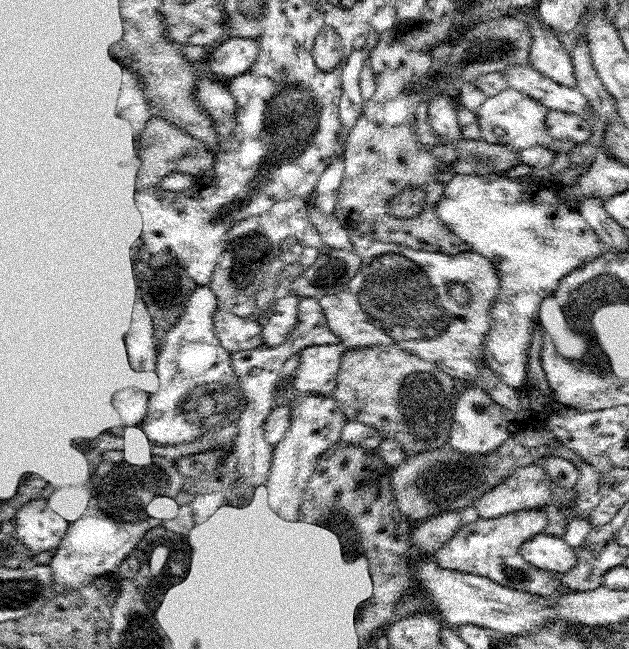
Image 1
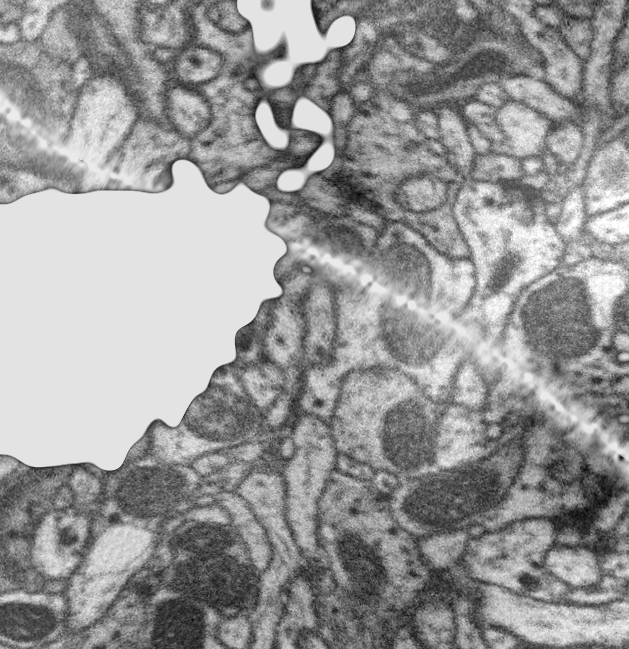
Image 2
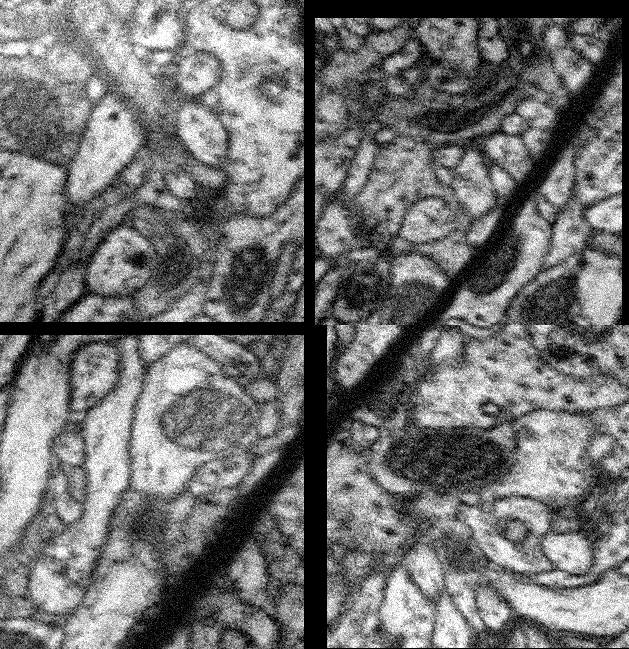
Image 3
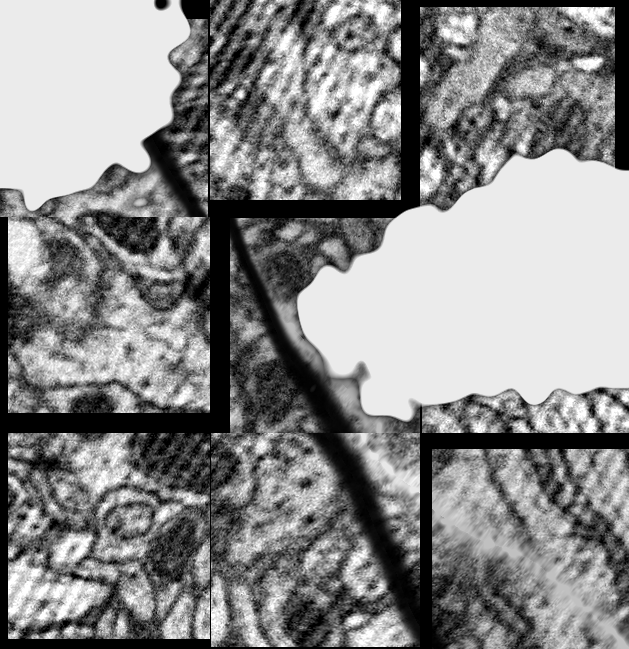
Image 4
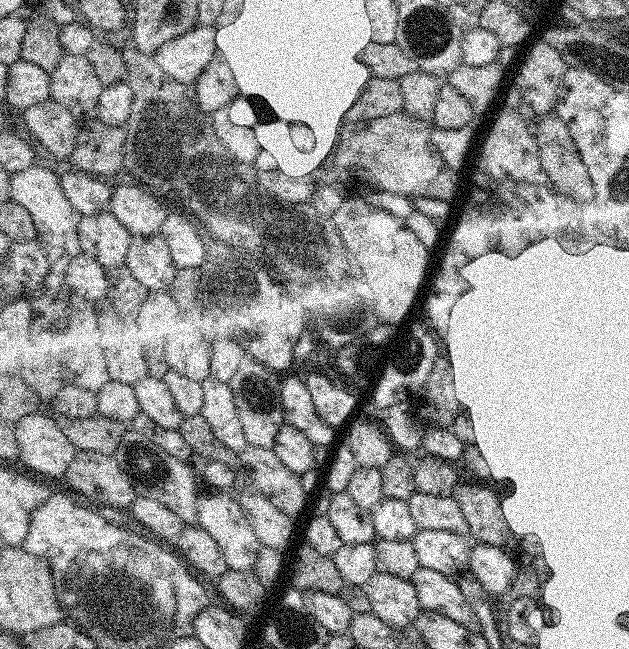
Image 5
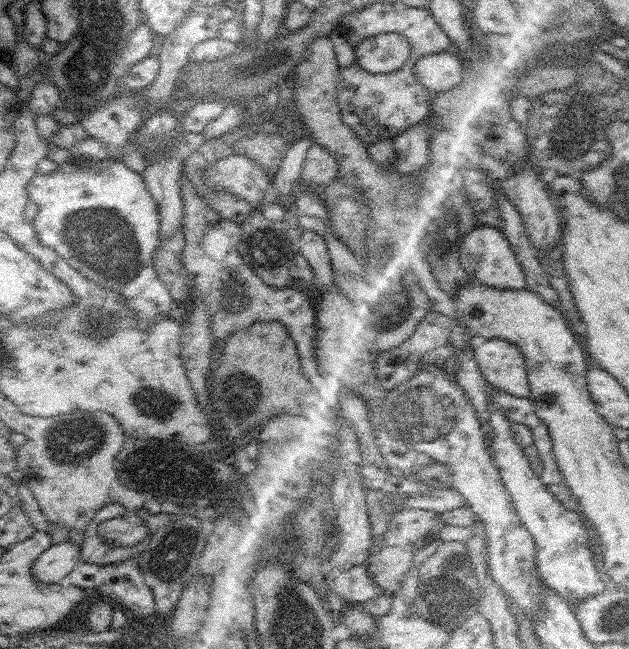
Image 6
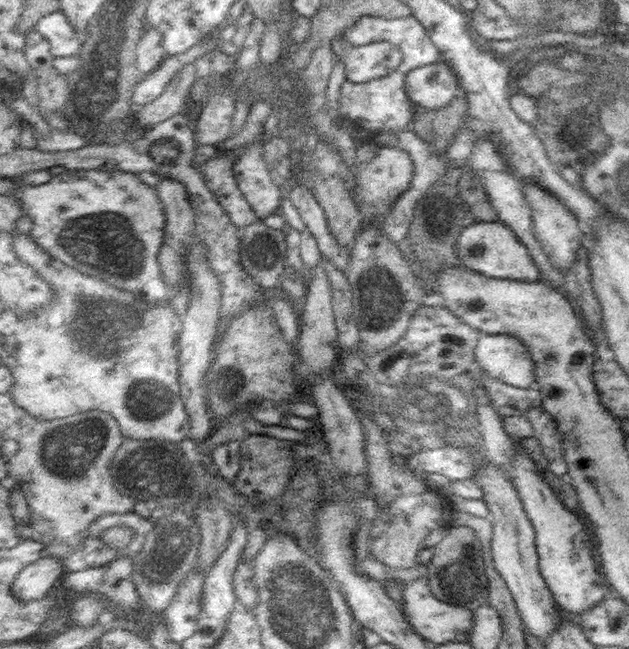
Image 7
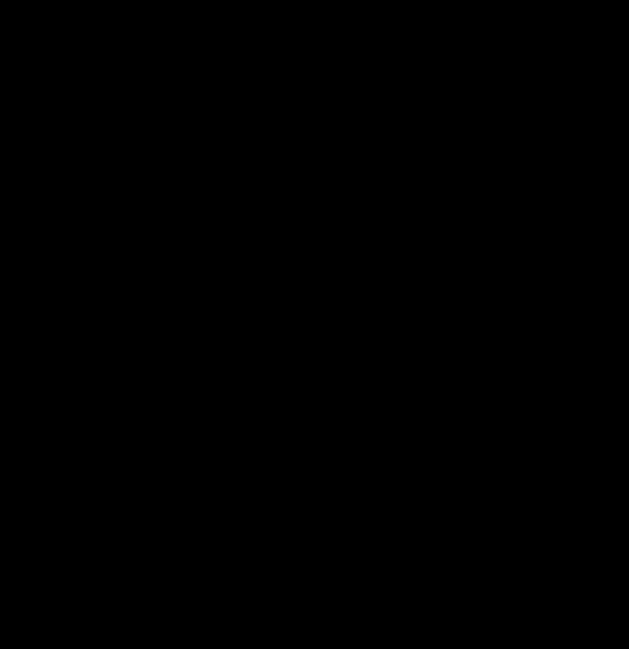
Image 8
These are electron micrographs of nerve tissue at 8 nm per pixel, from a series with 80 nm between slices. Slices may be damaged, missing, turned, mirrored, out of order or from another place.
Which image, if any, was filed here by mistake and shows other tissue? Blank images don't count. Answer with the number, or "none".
5

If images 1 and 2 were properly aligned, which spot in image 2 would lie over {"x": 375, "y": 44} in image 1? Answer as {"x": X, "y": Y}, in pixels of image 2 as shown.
{"x": 371, "y": 47}

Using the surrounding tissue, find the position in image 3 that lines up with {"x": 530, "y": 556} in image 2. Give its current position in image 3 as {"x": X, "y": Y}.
{"x": 520, "y": 532}

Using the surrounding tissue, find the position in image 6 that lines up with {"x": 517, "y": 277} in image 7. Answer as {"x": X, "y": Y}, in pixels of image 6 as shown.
{"x": 508, "y": 283}

